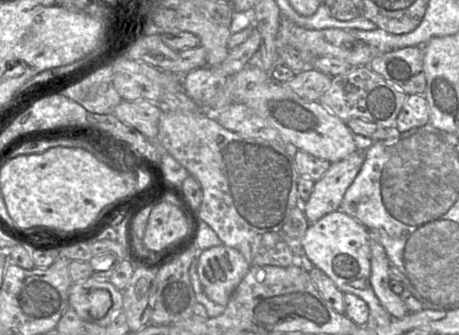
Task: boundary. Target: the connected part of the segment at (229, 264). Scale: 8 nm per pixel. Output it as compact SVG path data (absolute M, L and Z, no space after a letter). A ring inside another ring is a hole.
M221 244L200 254L197 275L205 295L225 307L250 267L237 249Z

